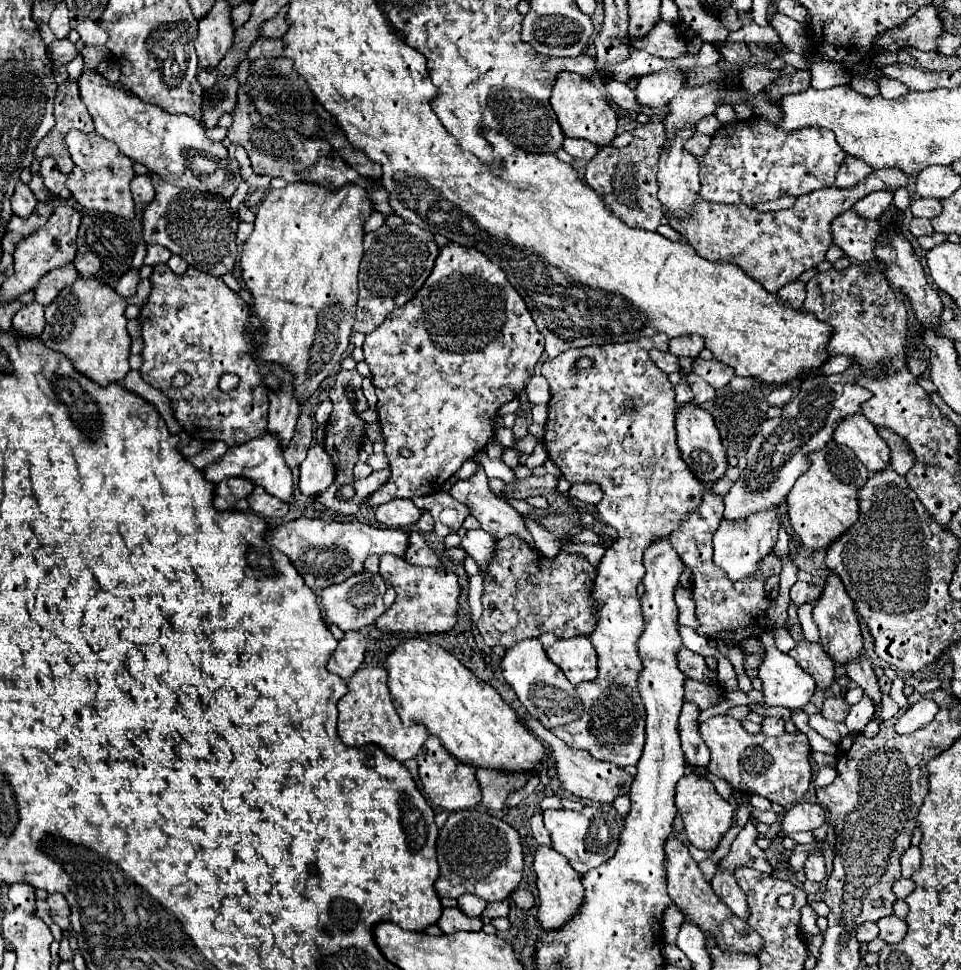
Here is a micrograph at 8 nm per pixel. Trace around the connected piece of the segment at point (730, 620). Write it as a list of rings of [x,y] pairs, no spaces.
[[[710,490],[704,492],[704,500],[702,504],[688,514],[688,518],[680,524],[678,530],[674,530],[670,534],[670,542],[674,546],[674,550],[678,552],[680,560],[692,570],[694,574],[694,602],[696,602],[696,616],[700,620],[698,626],[698,634],[702,636],[714,636],[718,638],[726,638],[732,642],[742,642],[748,636],[760,636],[766,628],[768,628],[768,618],[766,618],[766,610],[770,606],[770,600],[762,588],[764,580],[772,574],[780,574],[782,564],[780,558],[776,554],[768,554],[762,564],[760,564],[760,576],[758,578],[748,578],[744,582],[732,582],[726,578],[726,574],[712,566],[712,536],[718,530],[718,522],[722,516],[718,516],[718,510],[722,510],[722,496],[712,494]]]

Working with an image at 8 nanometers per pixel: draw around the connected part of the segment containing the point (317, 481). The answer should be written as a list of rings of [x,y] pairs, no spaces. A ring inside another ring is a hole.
[[[312,446],[304,462],[300,464],[298,488],[306,496],[316,496],[328,490],[328,486],[334,482],[334,474],[336,468],[332,466],[332,460],[326,450],[322,446]]]

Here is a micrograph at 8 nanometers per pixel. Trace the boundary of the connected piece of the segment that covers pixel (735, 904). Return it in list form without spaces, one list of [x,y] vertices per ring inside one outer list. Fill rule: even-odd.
[[[716,862],[716,874],[712,878],[712,888],[714,892],[722,898],[722,902],[740,918],[748,918],[748,906],[746,906],[746,896],[740,890],[734,872],[720,870],[720,862]]]

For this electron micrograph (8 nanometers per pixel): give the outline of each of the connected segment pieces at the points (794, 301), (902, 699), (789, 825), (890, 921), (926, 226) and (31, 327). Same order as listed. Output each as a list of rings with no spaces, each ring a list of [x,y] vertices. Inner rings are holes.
[[[792,282],[792,284],[786,284],[776,296],[782,302],[792,304],[794,308],[800,308],[802,302],[804,302],[804,298],[806,298],[806,290],[804,290],[804,284],[802,282]]]
[[[897,677],[893,683],[890,691],[890,696],[897,703],[899,709],[905,708],[907,706],[907,698],[903,693],[904,681]]]
[[[812,802],[794,804],[782,818],[782,832],[788,836],[792,832],[816,830],[824,824],[824,810]]]
[[[894,914],[888,916],[888,918],[882,918],[876,922],[879,928],[879,938],[886,940],[888,944],[894,944],[894,942],[900,942],[902,936],[906,936],[906,922],[896,918]]]
[[[912,218],[912,222],[910,222],[910,232],[918,238],[918,236],[924,236],[924,234],[932,234],[934,230],[932,230],[932,224],[930,224],[930,220],[922,220],[922,218]]]
[[[32,300],[30,304],[24,304],[14,314],[12,328],[22,336],[38,336],[40,330],[44,330],[44,306],[40,306],[40,302],[36,300]]]

